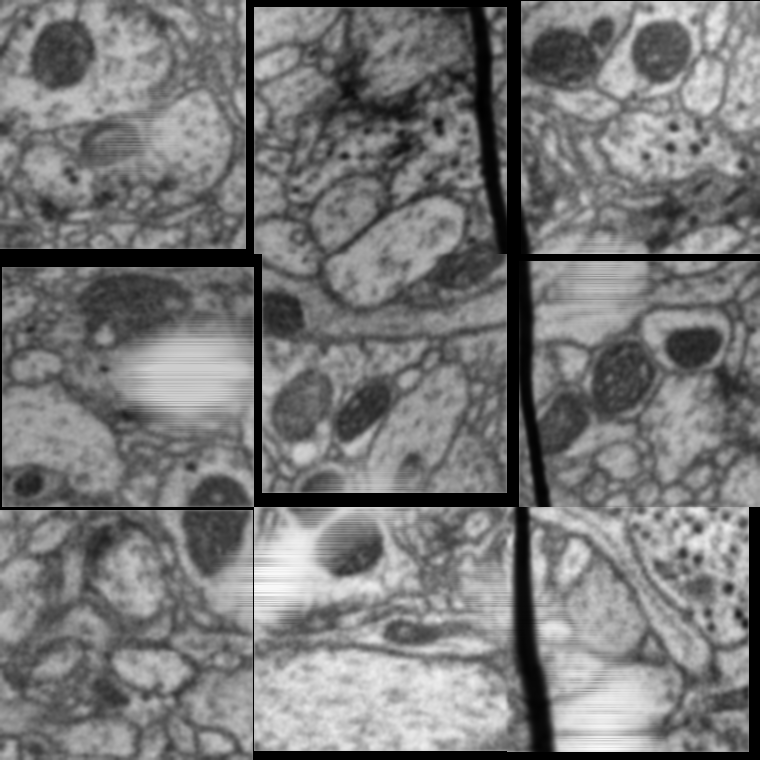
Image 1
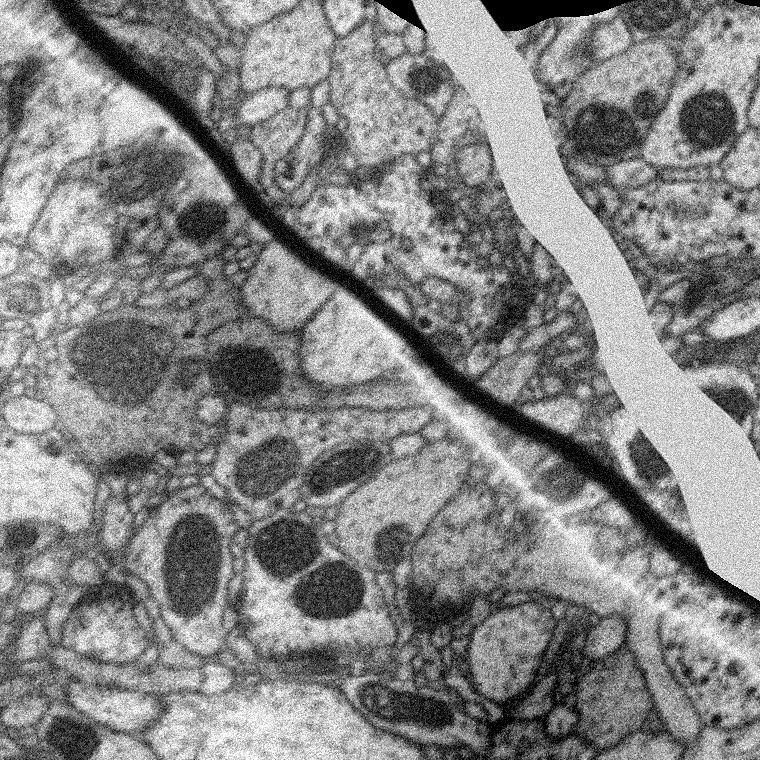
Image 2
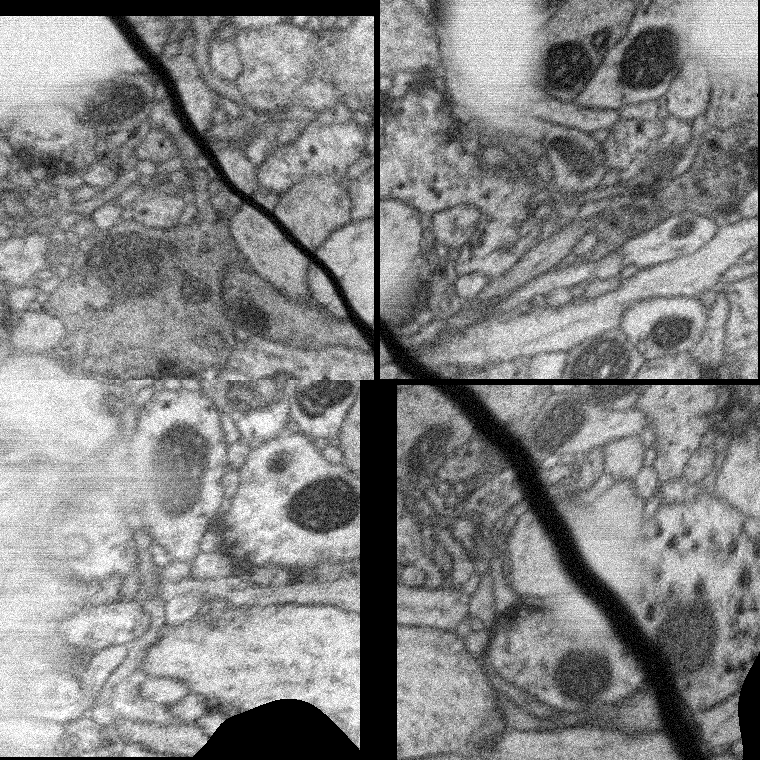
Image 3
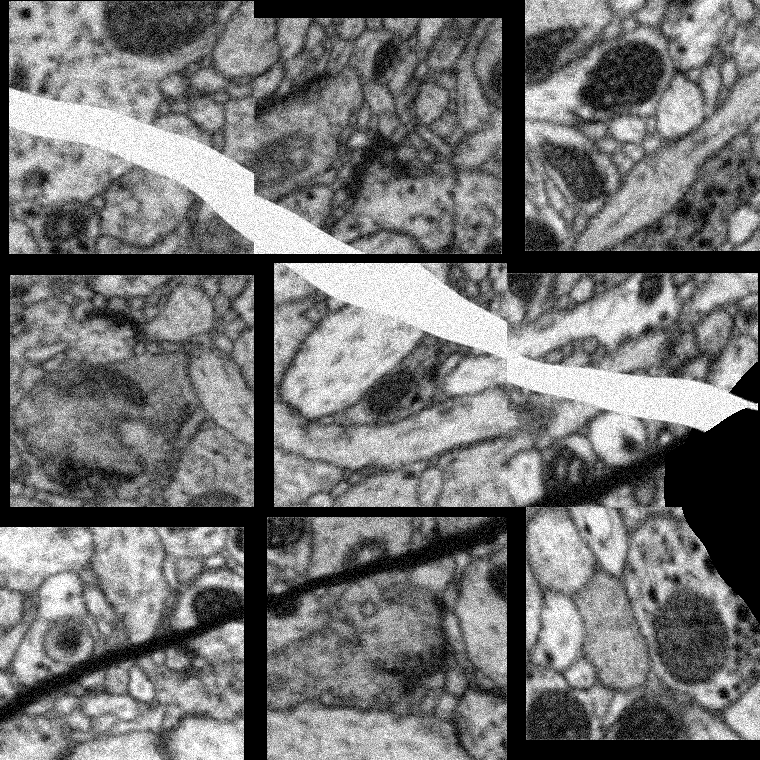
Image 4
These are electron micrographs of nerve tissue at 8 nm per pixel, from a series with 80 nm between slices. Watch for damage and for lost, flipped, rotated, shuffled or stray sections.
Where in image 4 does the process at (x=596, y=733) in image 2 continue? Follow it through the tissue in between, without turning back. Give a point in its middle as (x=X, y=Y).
(x=618, y=648)

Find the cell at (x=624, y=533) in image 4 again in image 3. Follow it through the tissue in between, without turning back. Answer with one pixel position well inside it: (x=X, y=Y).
(x=618, y=507)

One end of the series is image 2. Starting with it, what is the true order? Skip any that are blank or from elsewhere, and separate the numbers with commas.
2, 1, 3, 4

